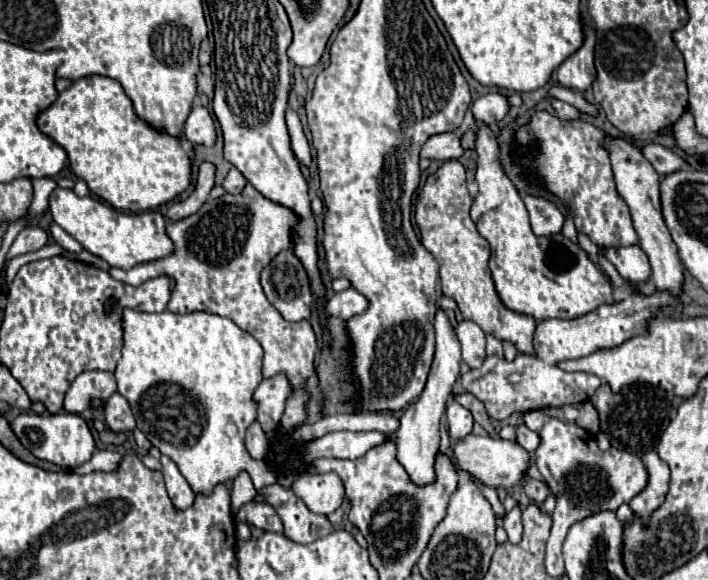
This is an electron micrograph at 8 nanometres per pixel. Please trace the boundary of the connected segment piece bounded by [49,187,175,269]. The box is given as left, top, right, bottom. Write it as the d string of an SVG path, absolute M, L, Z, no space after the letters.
M61 187L51 193L49 209L57 225L61 225L69 235L73 235L83 245L83 249L101 257L111 267L131 269L141 263L151 263L169 257L175 251L173 241L165 233L167 219L159 211L123 213L91 195L77 197L71 189Z

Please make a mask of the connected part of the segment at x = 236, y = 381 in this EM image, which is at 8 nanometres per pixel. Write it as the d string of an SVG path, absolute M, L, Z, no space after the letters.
M125 309L123 331L121 361L115 369L117 391L129 401L137 429L141 429L163 455L177 463L191 489L201 495L211 495L217 485L235 479L241 471L251 475L257 491L273 485L277 481L273 469L265 461L255 461L243 445L245 431L257 417L253 391L263 379L263 347L259 341L239 329L231 319L203 311L175 315L171 311L141 313Z

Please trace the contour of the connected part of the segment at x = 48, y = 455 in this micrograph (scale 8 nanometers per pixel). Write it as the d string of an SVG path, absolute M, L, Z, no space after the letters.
M23 413L11 423L15 435L27 447L37 459L45 459L49 463L55 463L65 469L75 469L83 463L87 463L95 453L95 439L91 435L91 429L87 421L75 413L55 413L55 415L35 415L35 413Z

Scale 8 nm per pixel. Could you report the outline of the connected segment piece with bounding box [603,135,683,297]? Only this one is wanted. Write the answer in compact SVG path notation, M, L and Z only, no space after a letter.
M605 135L603 145L605 145L605 149L609 153L609 159L611 159L611 165L613 165L617 191L631 209L631 219L633 219L633 227L635 227L637 237L639 237L639 245L645 251L645 255L649 257L649 263L653 267L651 281L655 283L657 289L665 289L665 291L671 291L673 295L681 297L683 263L677 255L677 247L675 247L675 243L671 239L671 233L669 233L669 229L663 221L663 215L661 215L659 175L653 171L653 167L649 167L649 161L641 155L639 147L635 147L627 139Z

